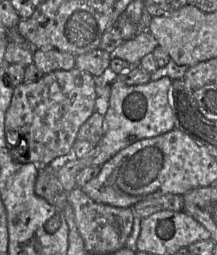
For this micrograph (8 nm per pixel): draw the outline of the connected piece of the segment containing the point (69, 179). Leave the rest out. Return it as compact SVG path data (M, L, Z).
M162 77L146 84L130 86L120 80L110 85L108 109L104 115L105 133L93 150L83 158L69 155L58 162L56 176L66 192L76 187L76 176L89 166L102 166L123 148L145 138L156 137L173 129L174 113L169 103L169 91L172 79Z

